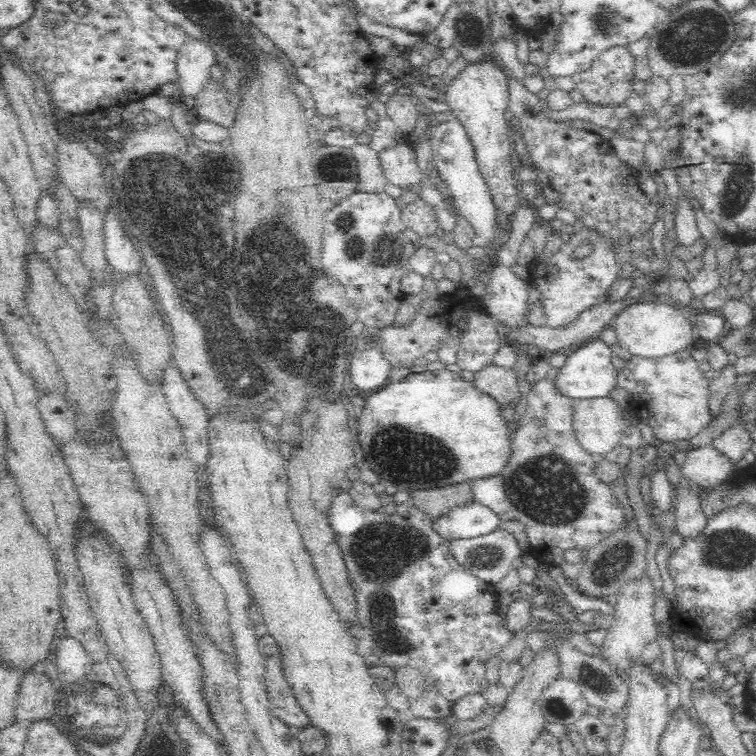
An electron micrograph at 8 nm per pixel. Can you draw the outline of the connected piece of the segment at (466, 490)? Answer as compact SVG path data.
M465 481L436 489L419 489L410 492L410 505L430 514L436 520L456 506L472 500L472 484Z

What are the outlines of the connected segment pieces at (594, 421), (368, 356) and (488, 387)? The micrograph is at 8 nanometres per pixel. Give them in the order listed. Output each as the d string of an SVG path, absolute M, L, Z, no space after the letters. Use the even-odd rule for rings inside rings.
M609 396L572 402L576 440L593 455L604 456L619 444L626 422L623 410Z
M364 350L350 360L350 384L368 392L382 388L390 380L393 366L378 350Z
M493 364L482 372L474 374L474 386L485 395L489 395L499 410L516 410L516 404L524 400L518 387L518 380L513 370L496 368Z

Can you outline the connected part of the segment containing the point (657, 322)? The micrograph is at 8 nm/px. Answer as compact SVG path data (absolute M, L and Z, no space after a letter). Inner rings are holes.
M662 299L642 300L628 304L612 320L617 332L617 344L634 356L658 358L687 351L697 339L696 328L691 315L674 308L669 301Z

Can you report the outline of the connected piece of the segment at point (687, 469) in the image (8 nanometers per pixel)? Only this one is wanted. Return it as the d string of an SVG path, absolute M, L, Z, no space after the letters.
M713 443L692 448L686 453L681 473L702 487L712 487L729 479L737 471L736 461Z

